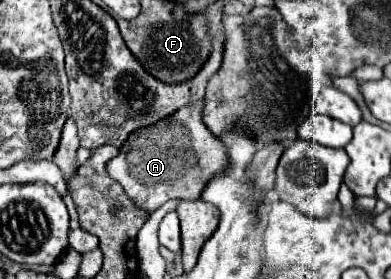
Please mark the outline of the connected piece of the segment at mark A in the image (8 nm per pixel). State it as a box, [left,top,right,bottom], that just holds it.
[107,102,225,212]

